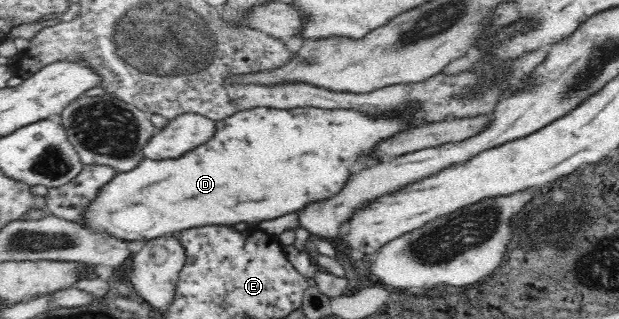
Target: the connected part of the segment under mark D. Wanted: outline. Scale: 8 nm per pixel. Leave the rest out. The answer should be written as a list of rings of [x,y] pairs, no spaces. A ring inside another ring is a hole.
[[[248,109],[246,111],[238,111],[232,117],[226,117],[222,121],[217,121],[216,128],[218,133],[214,133],[216,137],[212,137],[210,141],[206,141],[204,145],[182,155],[178,158],[170,158],[162,161],[144,159],[136,169],[131,169],[128,172],[117,172],[110,179],[108,184],[104,184],[96,195],[90,200],[90,203],[82,210],[81,220],[79,225],[87,229],[90,233],[101,233],[101,235],[111,235],[122,241],[148,241],[154,240],[160,236],[169,234],[178,234],[190,227],[214,225],[234,225],[234,223],[260,223],[260,221],[274,221],[286,213],[298,211],[302,209],[306,203],[316,201],[316,199],[324,199],[324,197],[332,197],[338,189],[342,189],[342,185],[346,183],[346,177],[350,175],[350,167],[360,161],[364,163],[358,155],[368,151],[372,145],[376,145],[376,141],[380,141],[382,137],[388,137],[400,129],[406,129],[408,126],[416,126],[415,123],[409,123],[405,119],[397,119],[397,117],[386,117],[386,121],[378,121],[378,119],[370,119],[364,113],[358,111],[324,111],[324,109],[290,109],[290,111],[280,111],[280,109]]]

